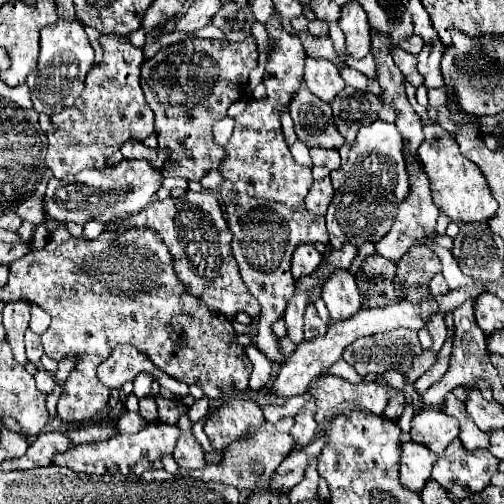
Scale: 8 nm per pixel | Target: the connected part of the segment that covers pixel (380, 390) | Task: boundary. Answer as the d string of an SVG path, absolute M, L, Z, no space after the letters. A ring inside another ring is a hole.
M326 375L322 383L316 383L310 397L316 401L318 407L318 423L334 419L334 415L340 415L342 411L350 409L362 409L372 411L374 415L384 415L388 403L388 385L382 381L354 385L342 377Z

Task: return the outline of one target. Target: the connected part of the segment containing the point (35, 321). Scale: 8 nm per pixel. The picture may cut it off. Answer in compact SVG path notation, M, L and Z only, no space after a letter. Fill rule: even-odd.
M32 305L32 323L30 323L30 329L34 333L42 335L48 327L50 327L50 315L46 311L42 311L38 305Z

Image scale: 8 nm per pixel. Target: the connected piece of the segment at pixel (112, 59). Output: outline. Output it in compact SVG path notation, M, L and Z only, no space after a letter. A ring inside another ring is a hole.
M108 35L100 37L102 49L104 49L104 63L96 65L90 75L86 77L86 87L82 95L76 99L76 103L62 113L52 115L54 131L48 131L48 153L46 153L46 165L52 169L54 177L74 175L82 169L104 169L104 157L118 151L126 141L144 141L154 133L154 113L144 103L144 95L140 89L140 67L144 63L142 49L136 49L132 43L118 43L118 39L110 39Z

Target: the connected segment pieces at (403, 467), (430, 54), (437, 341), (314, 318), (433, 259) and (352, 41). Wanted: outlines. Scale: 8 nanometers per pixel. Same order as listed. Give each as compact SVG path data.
M408 441L402 445L402 461L400 461L400 481L412 489L422 491L426 479L430 477L430 471L436 463L436 455L414 441Z
M440 39L426 43L422 51L418 53L418 71L424 75L424 85L428 89L432 87L442 87L442 77L440 77L440 57L444 51L444 43Z
M434 315L434 319L430 321L428 325L430 333L432 333L432 339L434 339L434 345L432 345L432 351L438 353L446 341L446 325L444 325L444 319L438 319L438 315Z
M308 305L306 307L306 315L304 315L304 339L310 341L310 339L316 339L316 337L322 337L326 335L326 323L318 317L316 313L316 307L314 305Z
M414 245L398 261L396 281L404 281L404 275L406 275L406 279L412 285L428 285L430 279L436 273L440 273L440 259L432 253L430 247L426 247L426 245Z
M358 3L344 5L338 25L346 35L346 53L356 59L366 57L370 53L370 35L366 35L366 31L370 31L370 25L366 11Z

